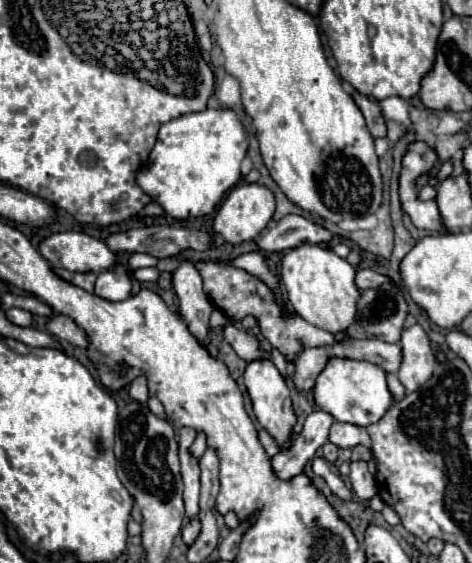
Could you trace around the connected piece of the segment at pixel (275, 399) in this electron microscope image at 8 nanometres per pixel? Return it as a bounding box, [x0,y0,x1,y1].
[243,358,295,448]

